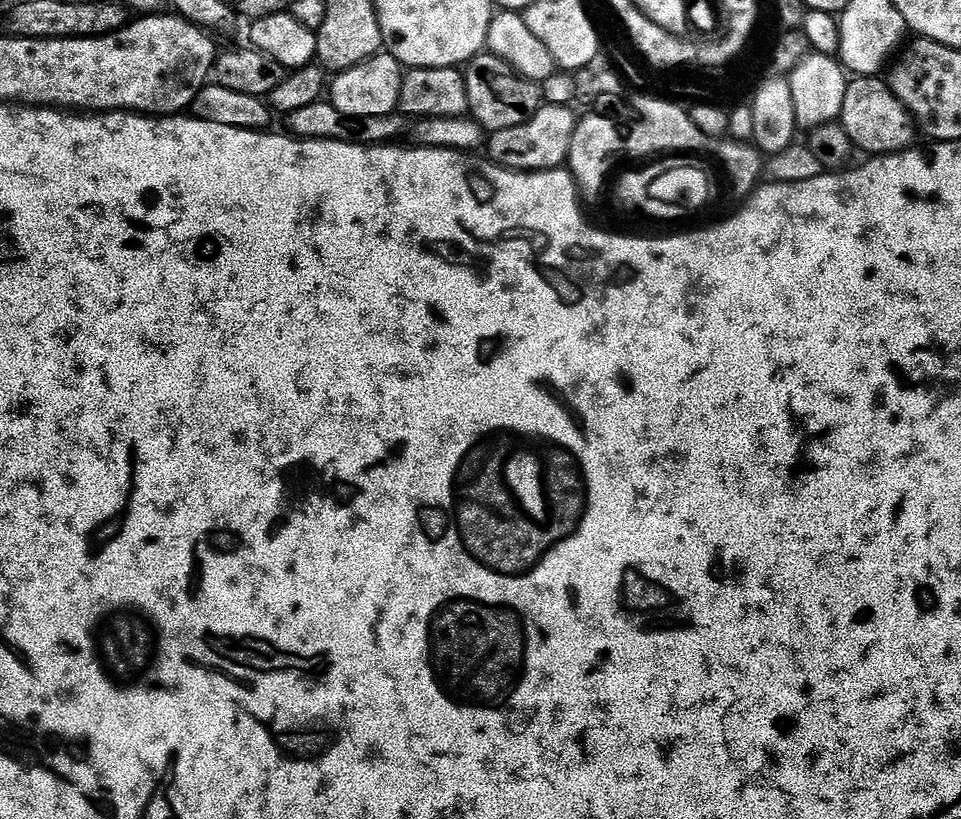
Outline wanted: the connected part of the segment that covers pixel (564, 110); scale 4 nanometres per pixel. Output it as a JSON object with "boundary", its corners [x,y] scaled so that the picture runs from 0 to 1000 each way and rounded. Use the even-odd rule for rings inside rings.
{"boundary":[[[567,126],[543,154],[531,154],[531,159],[518,159],[511,162],[506,173],[506,190],[514,200],[523,205],[534,205],[536,210],[567,210],[569,205],[582,205],[591,194],[591,184],[599,162],[601,142],[594,137],[595,132],[588,128]]]}

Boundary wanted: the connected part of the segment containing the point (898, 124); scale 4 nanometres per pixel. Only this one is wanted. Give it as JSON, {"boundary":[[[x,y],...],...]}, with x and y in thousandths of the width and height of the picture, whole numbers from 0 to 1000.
{"boundary":[[[893,93],[883,96],[880,125],[876,125],[873,150],[878,153],[888,177],[894,184],[896,181],[899,186],[907,186],[903,188],[908,192],[923,190],[925,186],[940,186],[951,176],[949,142],[934,125],[923,101],[912,93]]]}

